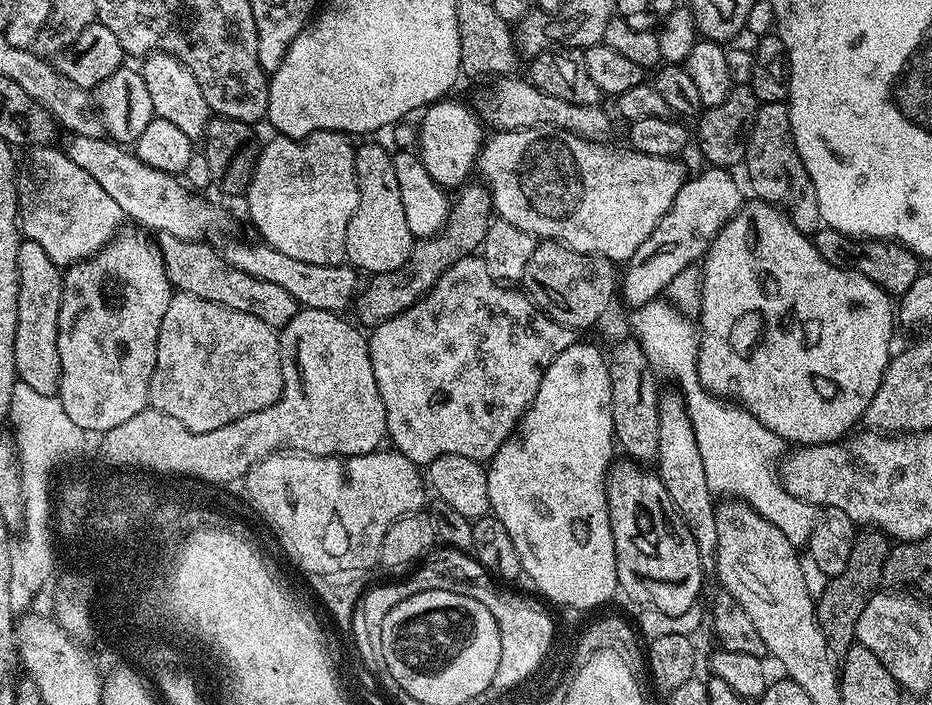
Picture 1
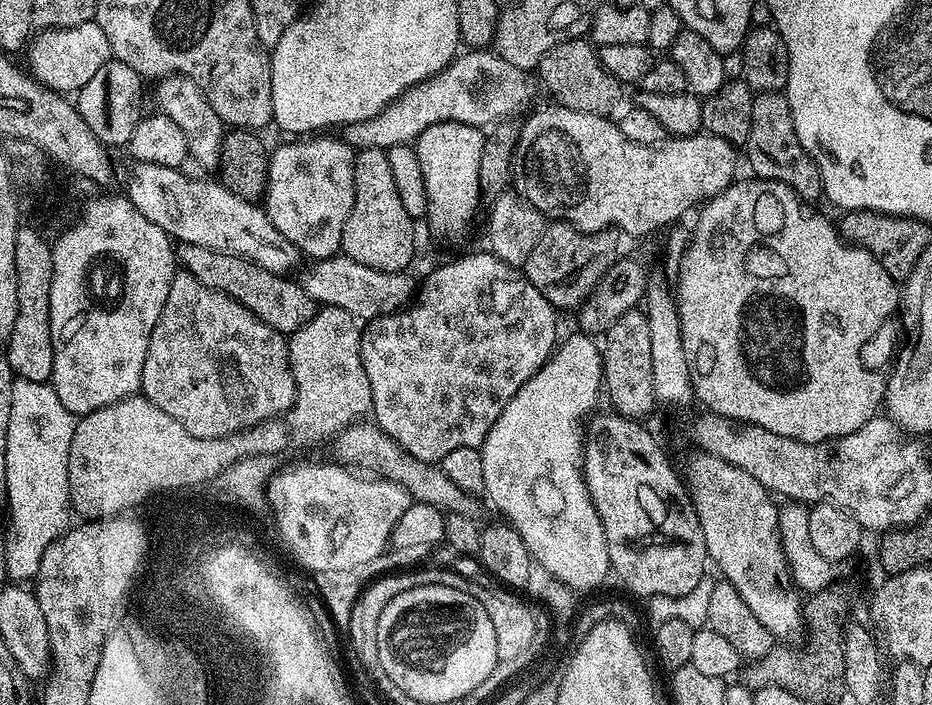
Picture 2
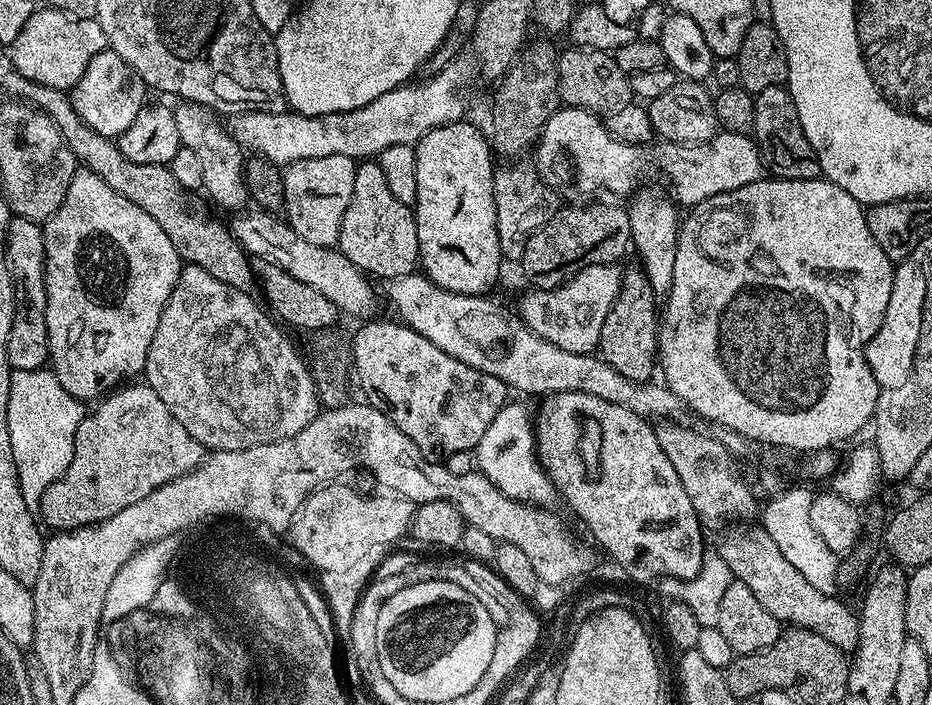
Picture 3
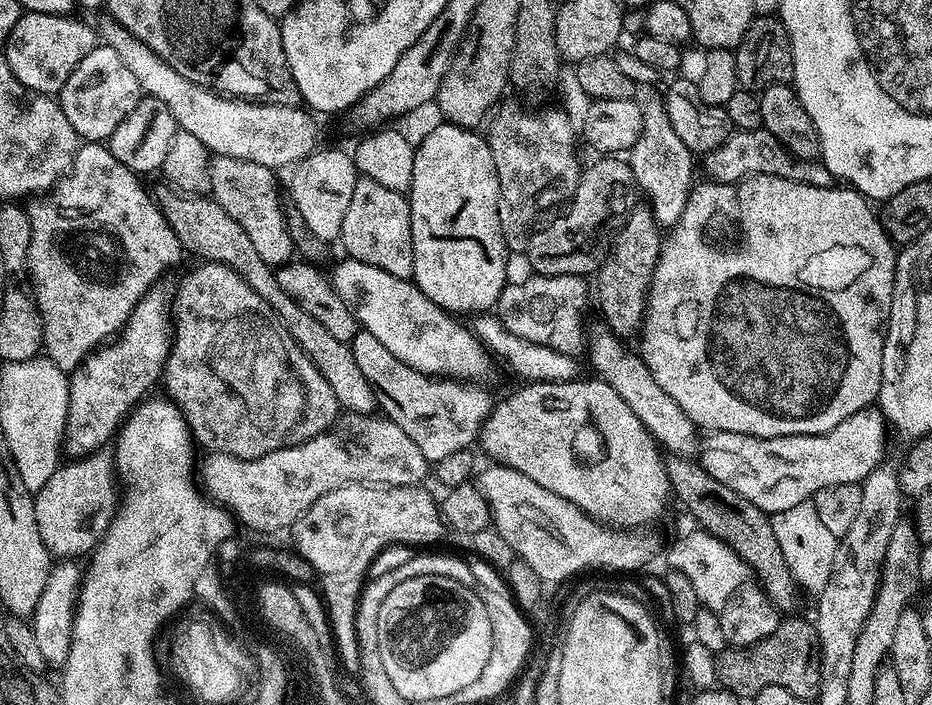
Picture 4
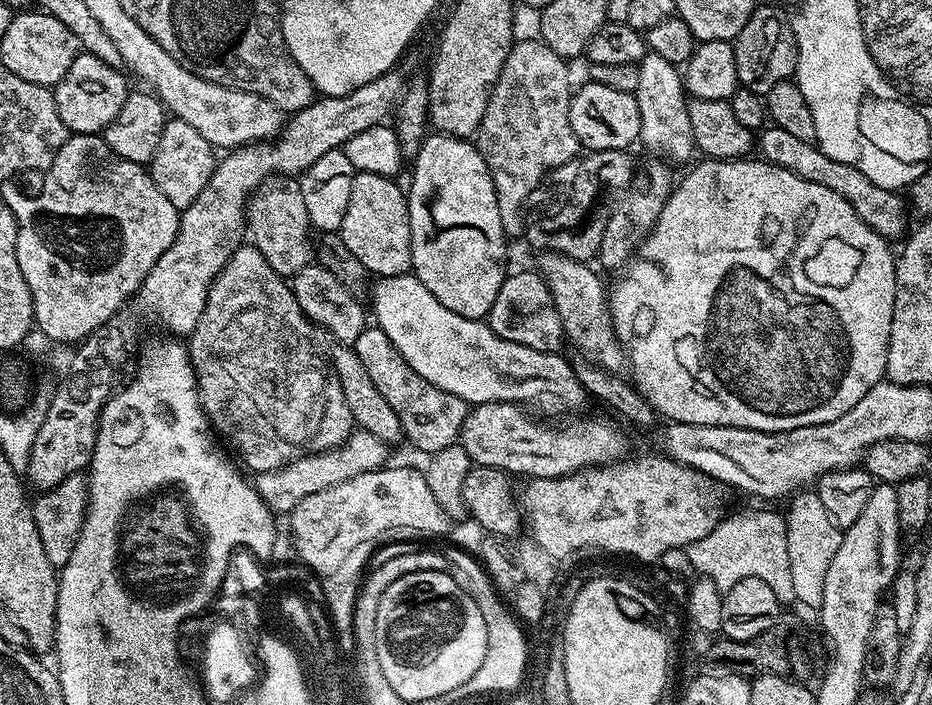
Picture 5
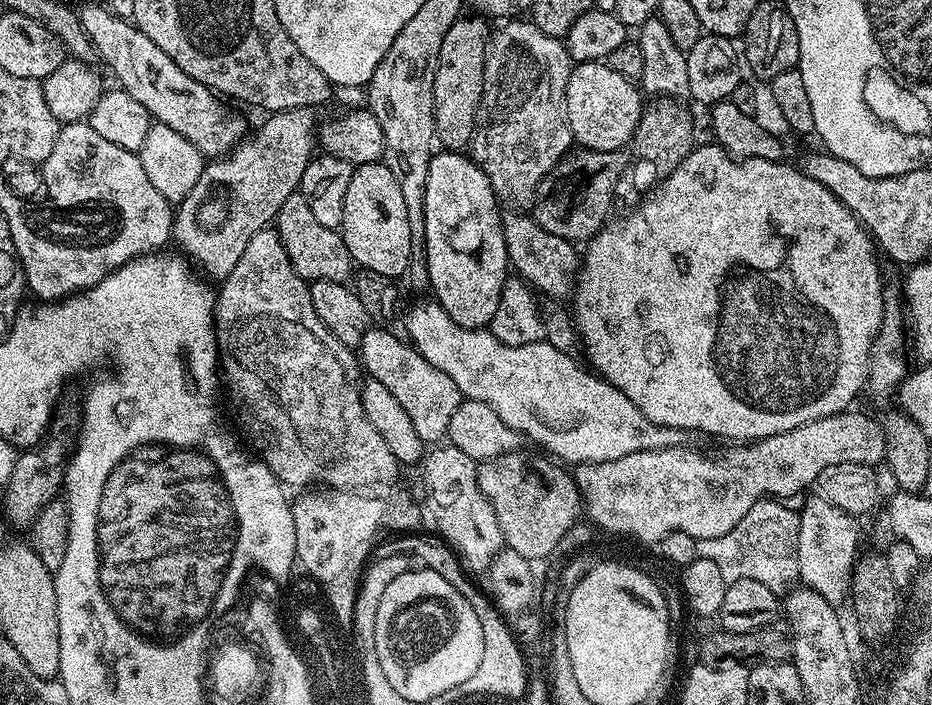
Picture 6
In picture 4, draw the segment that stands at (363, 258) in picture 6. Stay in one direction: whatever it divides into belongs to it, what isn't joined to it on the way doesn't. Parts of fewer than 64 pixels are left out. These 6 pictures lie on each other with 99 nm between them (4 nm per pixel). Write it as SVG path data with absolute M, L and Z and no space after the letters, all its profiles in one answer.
M360 176L354 186L354 195L350 197L350 207L346 209L346 218L342 218L342 230L339 243L351 259L366 262L370 266L378 266L378 270L386 270L386 274L394 274L403 280L412 275L412 231L410 230L410 206L408 197L403 192L386 190L378 182Z

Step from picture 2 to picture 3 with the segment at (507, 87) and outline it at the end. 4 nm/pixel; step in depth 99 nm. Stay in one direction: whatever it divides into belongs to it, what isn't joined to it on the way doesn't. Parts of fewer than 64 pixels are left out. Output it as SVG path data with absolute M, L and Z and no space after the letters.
M453 62L446 65L432 74L436 76L422 81L421 84L416 84L417 82L401 84L399 88L382 94L382 98L374 102L366 102L366 106L358 106L358 110L346 110L325 116L303 116L300 112L291 110L282 112L244 110L233 122L231 131L241 149L266 158L272 164L287 166L293 164L295 160L326 158L330 154L342 154L351 160L363 162L369 158L379 157L380 152L386 150L386 146L406 146L407 144L415 146L422 137L430 134L430 130L447 124L459 124L465 119L464 111L468 108L468 91L472 88L472 68L468 64L460 63Z

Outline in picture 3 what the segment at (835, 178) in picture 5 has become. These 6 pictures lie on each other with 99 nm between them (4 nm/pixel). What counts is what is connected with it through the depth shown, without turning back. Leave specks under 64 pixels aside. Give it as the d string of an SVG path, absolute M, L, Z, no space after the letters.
M717 131L714 138L701 144L670 144L663 145L664 153L660 156L660 168L668 175L672 183L675 199L681 205L695 206L706 202L706 198L726 194L730 190L738 190L738 186L750 186L750 182L761 179L765 175L766 165L760 154L760 147L756 145L752 136L743 136L737 132Z

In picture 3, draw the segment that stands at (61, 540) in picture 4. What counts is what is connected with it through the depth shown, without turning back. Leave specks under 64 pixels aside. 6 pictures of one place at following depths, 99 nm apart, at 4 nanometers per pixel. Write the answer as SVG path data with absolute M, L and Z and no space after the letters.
M132 382L117 387L96 406L93 412L89 411L85 415L74 435L73 460L65 472L47 486L38 505L39 519L44 519L56 532L72 532L75 528L88 528L114 518L118 510L126 510L126 506L134 506L134 502L142 502L142 498L158 490L158 486L169 484L174 478L197 468L206 455L206 449L190 438L190 434L186 434L186 426L182 426L182 422L178 422L178 418L166 410L166 402L154 394L147 382Z

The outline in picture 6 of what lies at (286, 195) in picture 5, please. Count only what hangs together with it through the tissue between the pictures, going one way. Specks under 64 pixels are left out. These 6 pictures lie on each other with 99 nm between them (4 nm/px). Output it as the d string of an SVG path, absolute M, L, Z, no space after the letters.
M299 191L290 194L286 202L282 202L282 210L278 210L274 221L276 233L280 235L282 246L294 266L294 270L306 281L338 280L347 281L354 272L354 261L346 250L344 239L334 228L322 226L318 218L306 206L304 195Z

